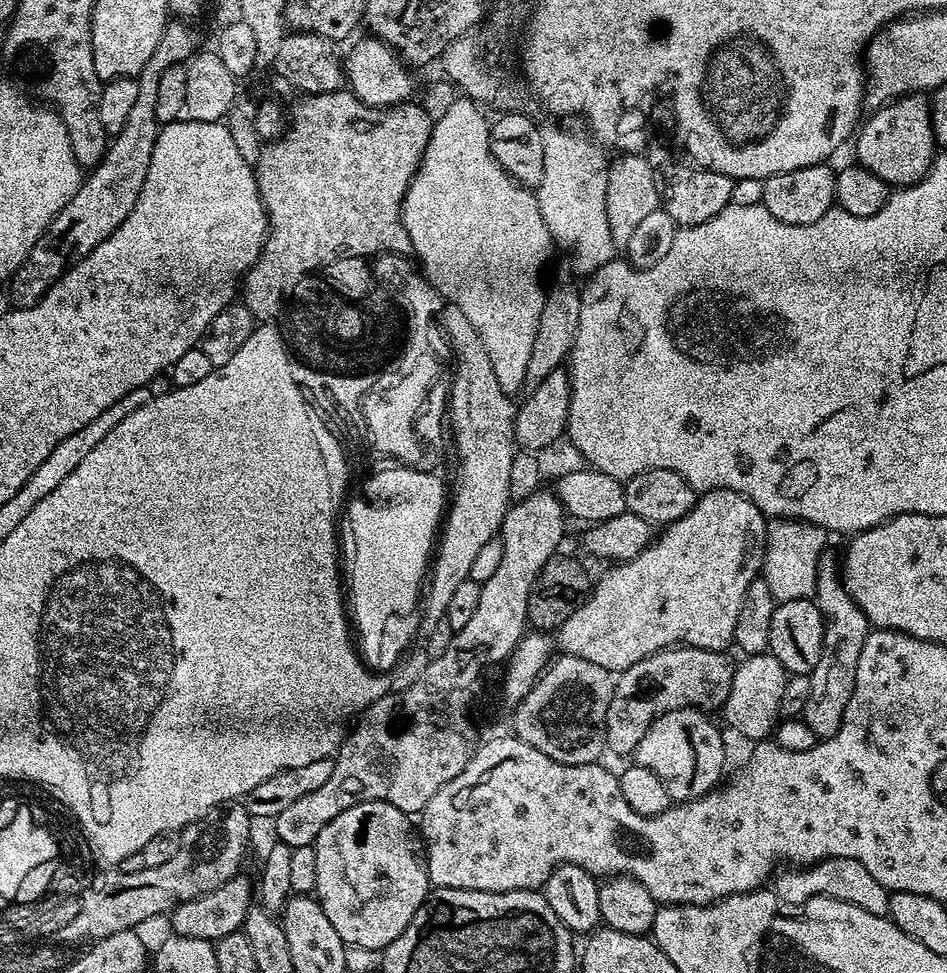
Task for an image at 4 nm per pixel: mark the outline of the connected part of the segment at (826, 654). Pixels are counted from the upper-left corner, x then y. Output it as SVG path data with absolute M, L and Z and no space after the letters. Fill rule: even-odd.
M830 554L822 555L817 562L814 602L820 607L824 619L824 637L818 666L810 673L810 698L806 698L802 719L818 738L827 738L842 726L846 706L850 706L850 694L854 694L854 682L858 678L858 658L862 654L862 646L866 646L870 625L866 614L862 614L862 610L846 590L837 557L835 560Z

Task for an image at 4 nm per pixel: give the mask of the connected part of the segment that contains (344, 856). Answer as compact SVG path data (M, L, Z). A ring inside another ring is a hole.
M362 802L358 806L350 806L350 810L342 810L342 814L338 814L338 818L334 818L322 834L318 834L314 845L318 870L314 895L320 901L322 910L326 910L326 918L330 918L345 946L388 948L390 942L394 942L394 938L410 926L410 918L418 914L428 897L430 885L426 849L413 821L411 824L408 820L411 820L409 813L386 802Z

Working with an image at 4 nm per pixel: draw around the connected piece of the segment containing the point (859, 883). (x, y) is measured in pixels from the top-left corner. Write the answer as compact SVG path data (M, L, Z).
M830 858L820 860L817 864L797 867L795 870L788 870L784 877L777 884L774 884L774 891L786 902L806 902L811 896L829 896L838 898L842 902L850 902L870 914L888 916L889 891L862 866L862 862L854 862L854 858Z

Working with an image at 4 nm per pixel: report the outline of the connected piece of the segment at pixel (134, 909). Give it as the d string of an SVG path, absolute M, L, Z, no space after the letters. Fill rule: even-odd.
M229 802L215 808L213 812L207 812L205 816L197 820L195 824L187 824L180 829L178 835L178 850L174 858L169 858L162 866L150 866L138 870L134 874L122 874L119 867L112 866L107 870L97 871L92 879L92 885L85 890L80 898L80 909L74 914L74 919L66 922L58 934L59 939L64 939L68 944L80 944L83 940L95 942L102 938L110 938L110 934L130 932L139 929L139 924L152 920L155 916L171 913L173 908L180 904L190 902L234 878L241 871L240 862L248 852L248 839L252 836L253 817L249 816L243 803Z

